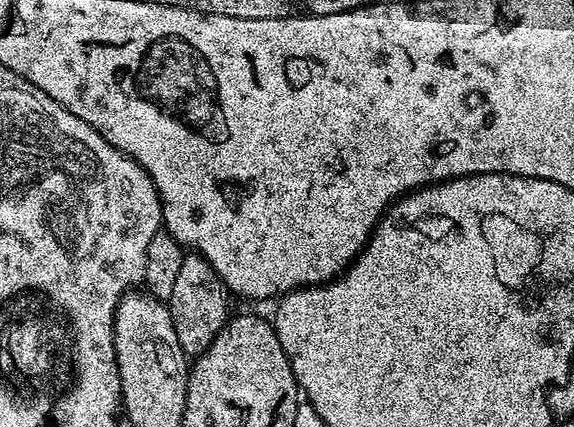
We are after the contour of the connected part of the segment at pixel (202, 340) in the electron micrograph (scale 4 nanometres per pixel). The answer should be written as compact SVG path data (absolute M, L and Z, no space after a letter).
M194 252L184 253L169 305L173 328L177 328L177 340L181 340L181 348L188 356L203 354L209 344L213 344L217 332L221 332L229 317L227 298L229 299L229 291L209 264L209 260Z

